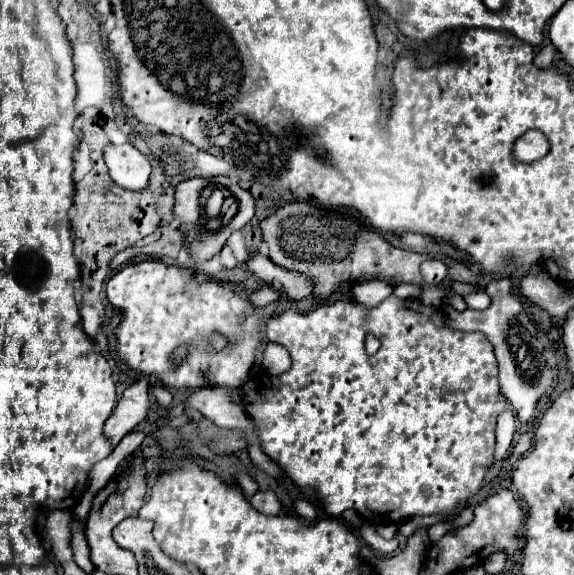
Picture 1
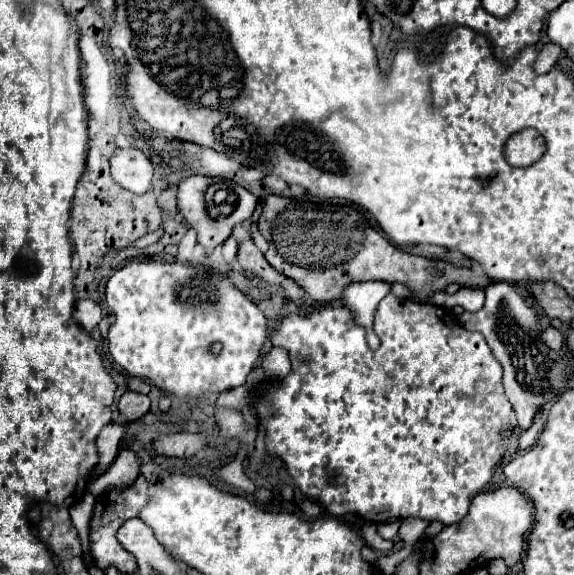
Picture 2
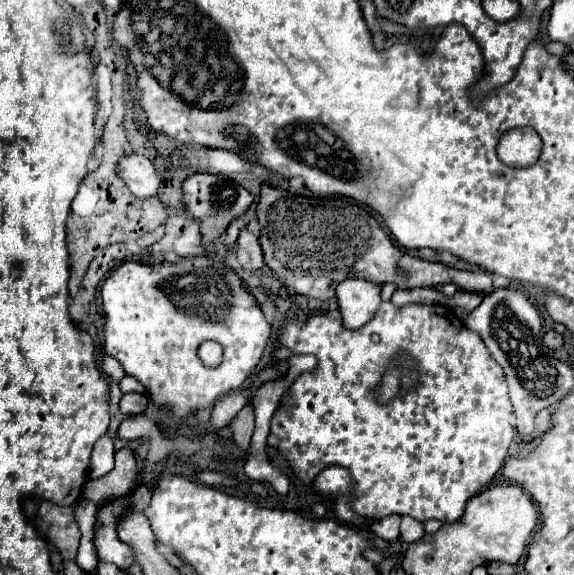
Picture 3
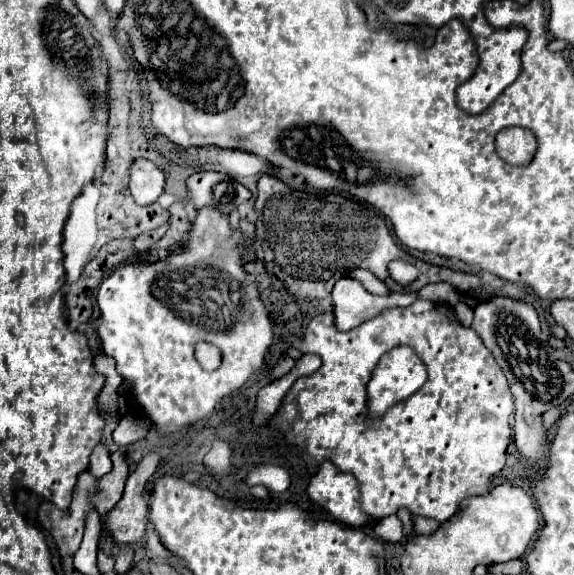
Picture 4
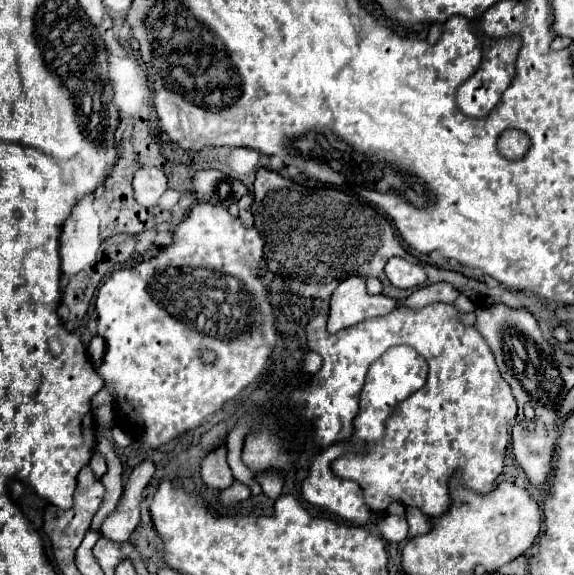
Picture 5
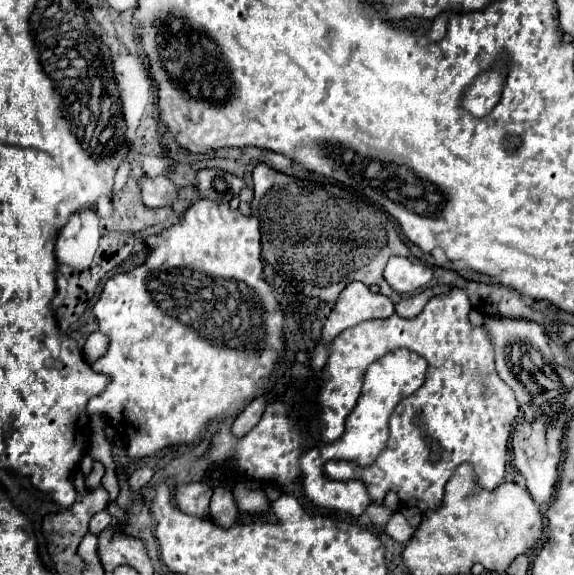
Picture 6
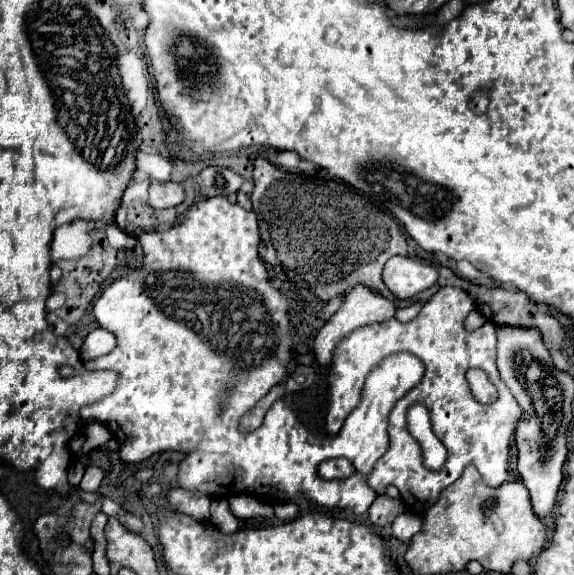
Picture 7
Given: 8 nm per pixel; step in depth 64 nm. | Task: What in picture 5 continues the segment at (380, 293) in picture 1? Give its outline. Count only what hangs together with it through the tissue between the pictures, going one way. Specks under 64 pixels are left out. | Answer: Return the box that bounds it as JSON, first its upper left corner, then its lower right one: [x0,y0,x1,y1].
[328,276,400,332]

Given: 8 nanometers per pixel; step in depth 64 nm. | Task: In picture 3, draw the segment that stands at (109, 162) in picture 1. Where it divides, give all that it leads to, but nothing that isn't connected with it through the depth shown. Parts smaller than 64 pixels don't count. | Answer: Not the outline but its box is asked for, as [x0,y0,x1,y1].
[116,154,160,198]

